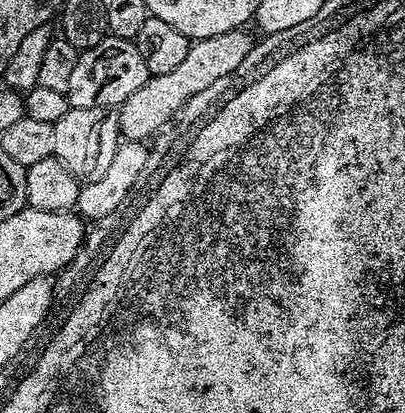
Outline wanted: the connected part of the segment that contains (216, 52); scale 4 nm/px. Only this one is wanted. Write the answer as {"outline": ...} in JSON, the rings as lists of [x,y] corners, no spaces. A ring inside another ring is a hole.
{"outline":[[[247,29],[222,32],[218,36],[197,38],[189,45],[186,57],[170,72],[153,74],[134,96],[127,98],[118,107],[120,116],[120,133],[129,142],[144,142],[159,135],[179,115],[185,104],[198,92],[206,92],[214,80],[230,76],[246,56],[250,56],[254,38],[247,34]],[[149,137],[149,138],[148,138]]]}

